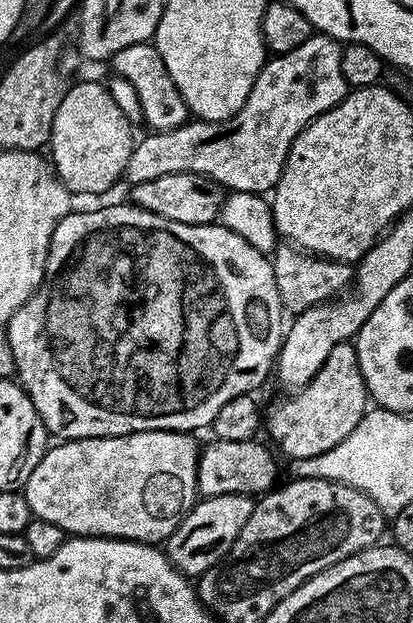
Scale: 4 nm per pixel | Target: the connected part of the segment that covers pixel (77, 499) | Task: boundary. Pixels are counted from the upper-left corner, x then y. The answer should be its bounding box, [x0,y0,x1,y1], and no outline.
[22,430,201,544]

